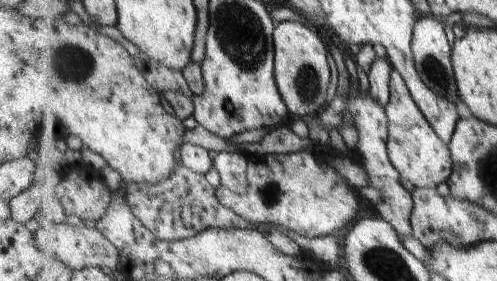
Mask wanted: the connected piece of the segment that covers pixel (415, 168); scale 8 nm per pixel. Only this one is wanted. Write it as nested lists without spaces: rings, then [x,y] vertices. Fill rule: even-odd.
[[[394,69],[392,74],[391,92],[389,104],[386,106],[390,133],[388,151],[391,162],[400,172],[400,176],[416,188],[435,189],[439,184],[447,183],[454,171],[450,145],[429,124],[429,120],[415,102],[406,80],[397,69]]]

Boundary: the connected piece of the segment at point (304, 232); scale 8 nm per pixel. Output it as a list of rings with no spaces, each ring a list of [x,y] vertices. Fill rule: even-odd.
[[[314,147],[314,150],[292,154],[249,155],[248,190],[243,193],[231,191],[225,186],[217,188],[219,202],[233,212],[247,218],[259,227],[272,224],[292,233],[295,237],[315,238],[335,235],[349,230],[357,221],[361,202],[359,194],[347,183],[345,176],[333,168],[329,160],[338,157],[334,151]]]

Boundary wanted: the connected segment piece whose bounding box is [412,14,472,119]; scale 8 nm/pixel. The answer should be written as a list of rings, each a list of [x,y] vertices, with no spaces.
[[[426,14],[418,19],[418,22],[415,23],[414,36],[412,37],[415,64],[417,64],[419,74],[425,80],[425,84],[431,90],[435,90],[439,96],[455,102],[463,119],[468,119],[472,117],[471,110],[467,108],[467,104],[459,96],[459,87],[457,86],[457,79],[455,78],[453,68],[452,48],[449,40],[447,40],[447,32],[445,32],[445,28],[443,27],[443,22],[435,18],[432,14]]]

